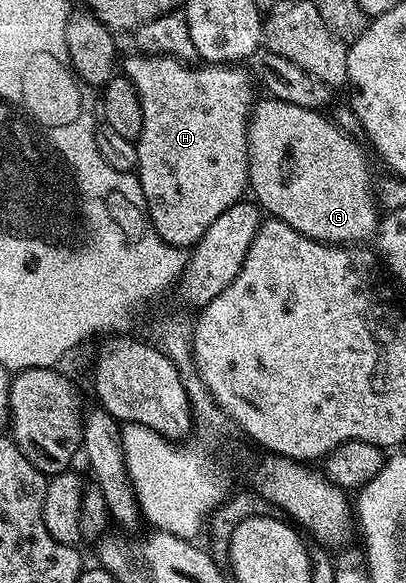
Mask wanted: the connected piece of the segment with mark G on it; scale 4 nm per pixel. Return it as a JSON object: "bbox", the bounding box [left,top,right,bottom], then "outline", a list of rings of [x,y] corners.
{"bbox":[247,96,381,245],"outline":[[[273,96],[256,100],[247,122],[250,192],[268,218],[289,223],[293,231],[327,245],[359,245],[376,236],[381,220],[373,192],[373,176],[367,170],[367,157],[360,142],[345,135],[318,109],[306,109],[281,102]]]}

